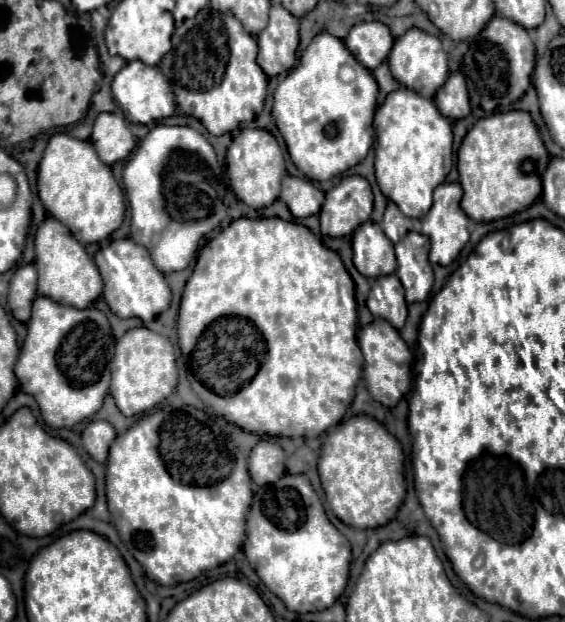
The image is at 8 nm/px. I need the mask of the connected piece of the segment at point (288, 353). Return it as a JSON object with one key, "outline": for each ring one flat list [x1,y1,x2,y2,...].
{"outline":[[239,217,217,237,213,237,199,251,199,265,195,265,191,279,185,283,177,319,183,357,187,359,193,375,197,375,209,391,231,397,249,381,249,385,237,393,237,413,221,415,249,433,273,437,319,437,331,427,331,423,337,425,341,421,355,397,355,387,363,365,355,331,355,285,343,261,307,227,283,221,279,217]]}

